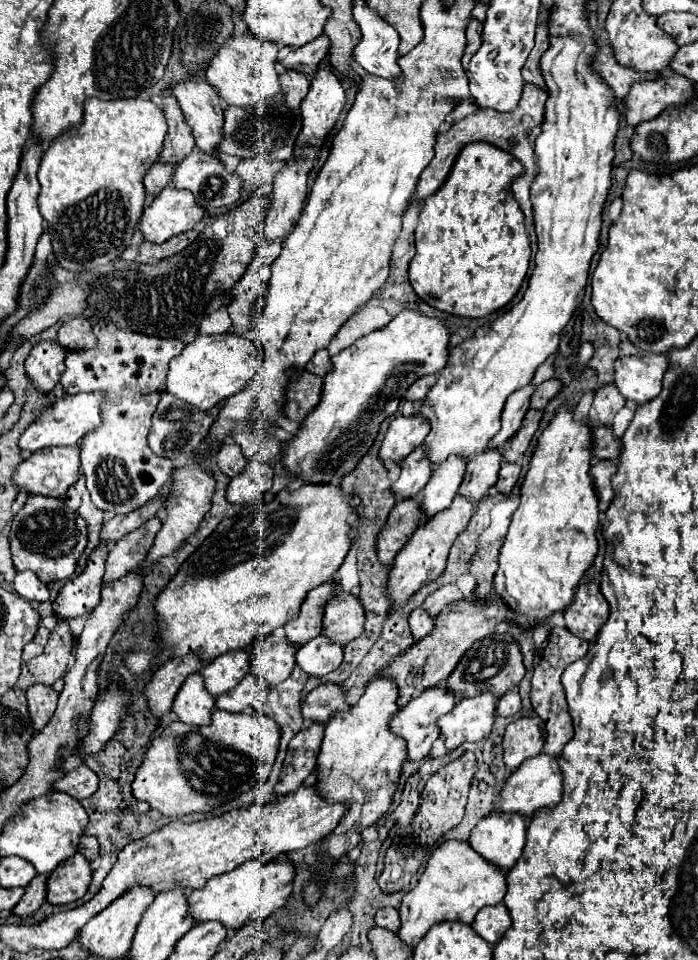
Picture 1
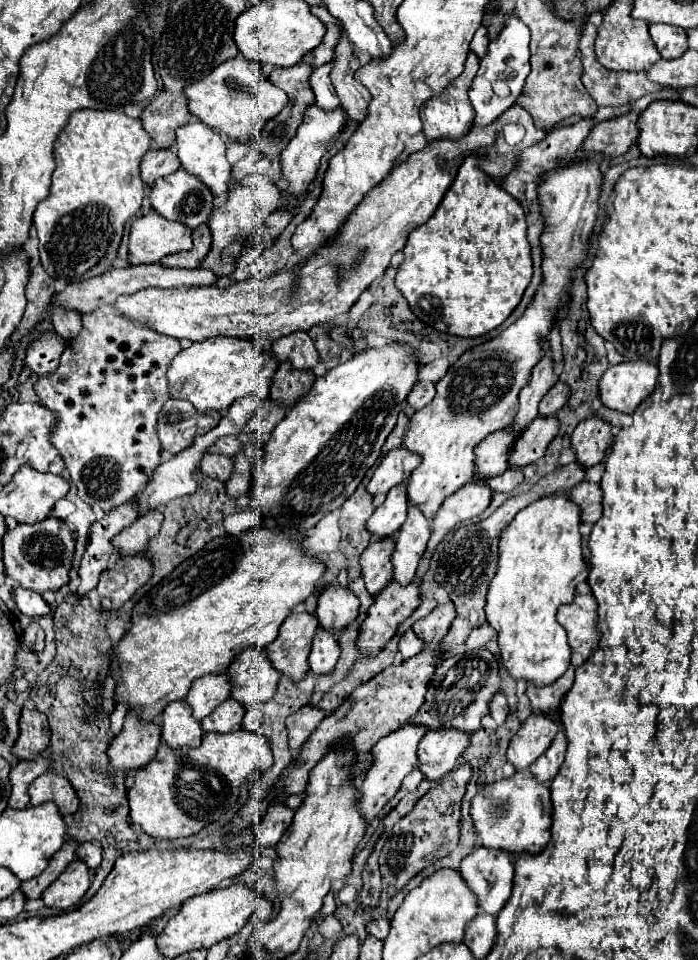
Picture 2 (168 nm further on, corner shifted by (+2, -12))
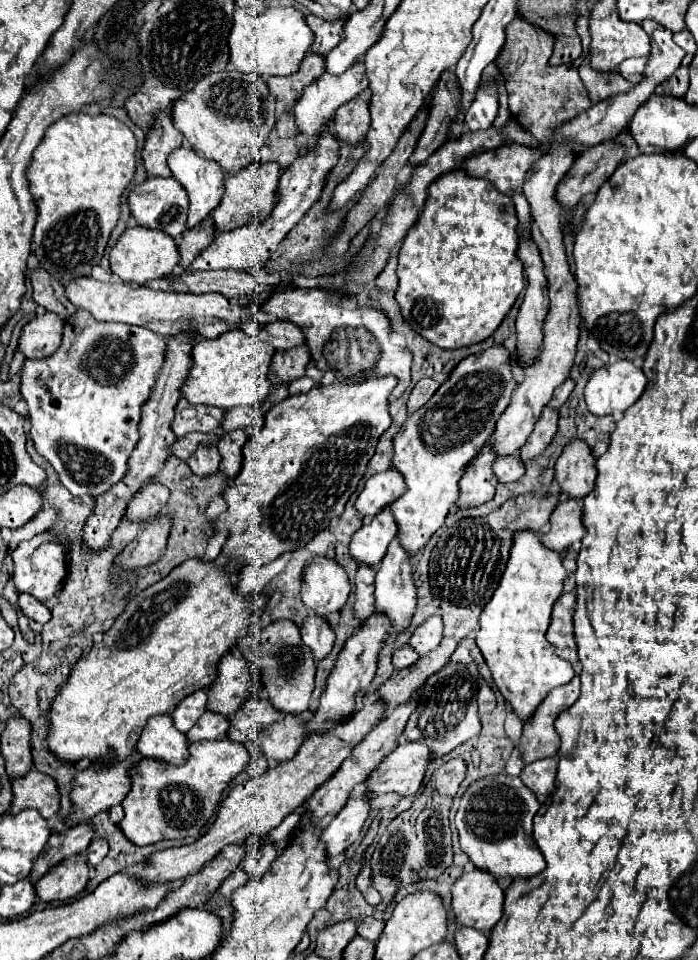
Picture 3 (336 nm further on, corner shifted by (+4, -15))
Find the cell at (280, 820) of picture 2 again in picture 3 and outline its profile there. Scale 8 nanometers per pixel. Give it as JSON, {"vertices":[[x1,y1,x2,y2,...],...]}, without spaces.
{"vertices":[[263,841,257,849,253,849,251,853,245,855,243,859,243,867,249,873,251,879,259,879,263,873,269,871,273,859,277,857,277,847,273,841]]}

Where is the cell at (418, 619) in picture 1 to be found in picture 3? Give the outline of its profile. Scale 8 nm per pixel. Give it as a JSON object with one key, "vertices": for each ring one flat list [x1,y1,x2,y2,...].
{"vertices":[[403,645,401,649,397,649,397,651,393,653,393,665,395,665,395,669,411,667,417,659,419,659,417,651,415,651,413,647,409,647,409,645]]}

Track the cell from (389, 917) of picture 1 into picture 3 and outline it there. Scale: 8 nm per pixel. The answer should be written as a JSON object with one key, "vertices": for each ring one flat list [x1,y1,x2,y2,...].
{"vertices":[[365,917,359,927,357,927,357,933,363,937,363,939,369,939,369,941,379,941,381,933,383,933,383,927,385,927,385,921,379,921,375,917]]}

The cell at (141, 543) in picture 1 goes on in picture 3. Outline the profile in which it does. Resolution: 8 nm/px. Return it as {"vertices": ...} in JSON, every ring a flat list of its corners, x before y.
{"vertices":[[149,483,149,487,143,487,143,491,139,491,139,495,135,495,131,499,125,517,131,523,151,521,161,513,161,509,167,505,167,501,169,501,167,487,163,487,159,483]]}

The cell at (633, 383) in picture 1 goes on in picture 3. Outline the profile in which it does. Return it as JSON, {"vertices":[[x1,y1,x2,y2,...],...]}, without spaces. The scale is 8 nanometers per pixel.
{"vertices":[[617,361,595,369,587,387,585,403,593,415,627,411,645,391,647,377,631,361]]}

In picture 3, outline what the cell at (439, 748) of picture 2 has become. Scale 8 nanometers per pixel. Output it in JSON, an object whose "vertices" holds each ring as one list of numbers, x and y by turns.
{"vertices":[[399,745,393,753,387,755,387,759,383,759,383,763,375,769,375,775,367,779,365,787,369,789,371,797,387,791,395,791,399,795,415,795,431,761,433,757,427,745]]}

